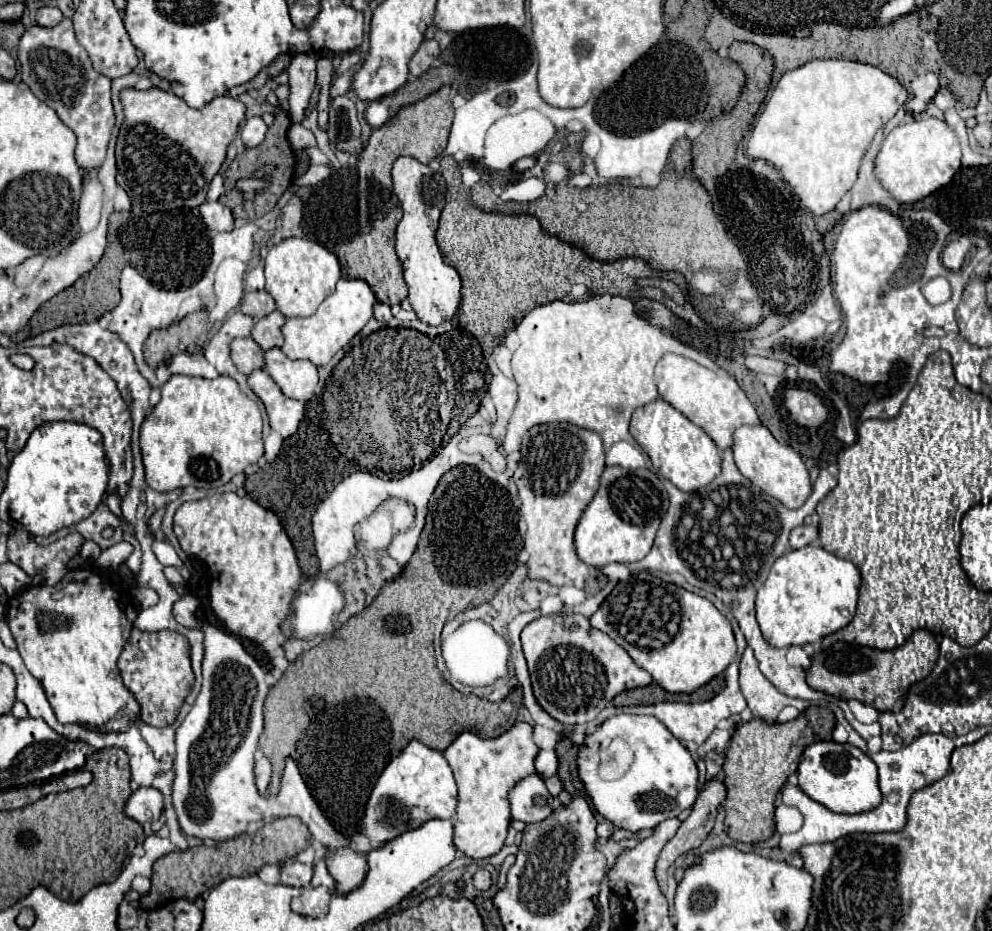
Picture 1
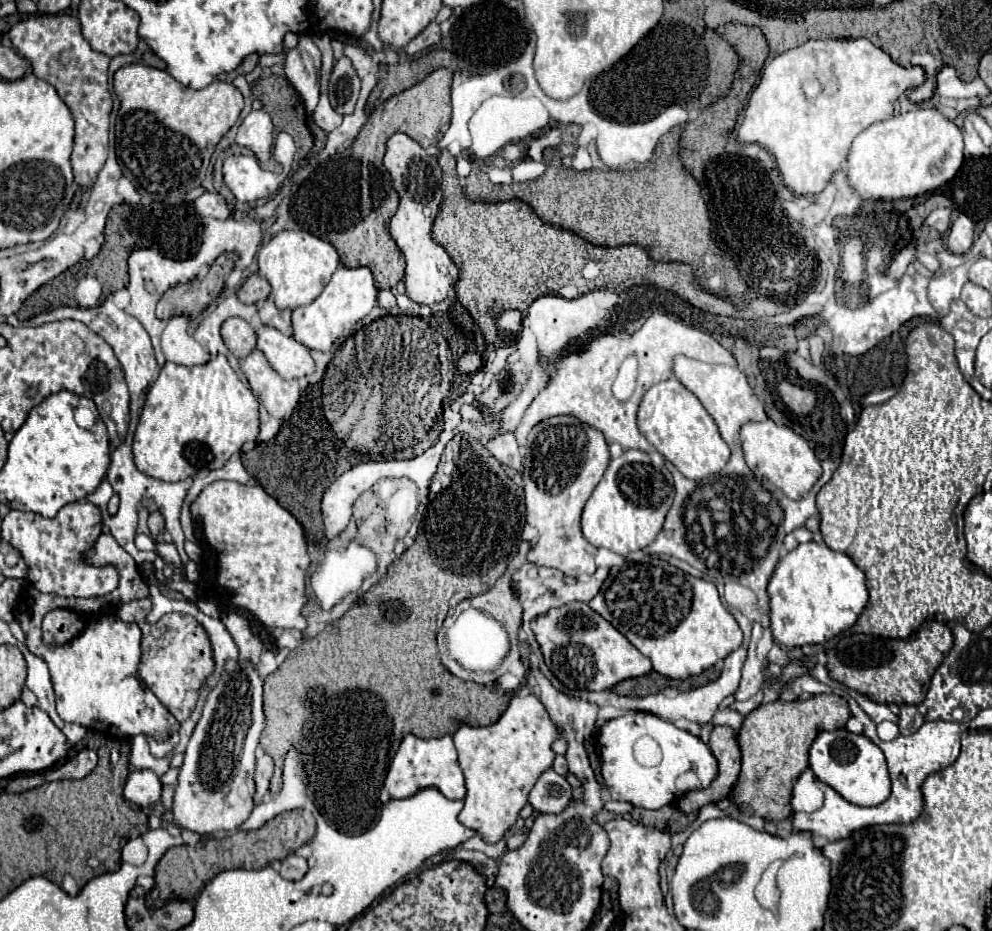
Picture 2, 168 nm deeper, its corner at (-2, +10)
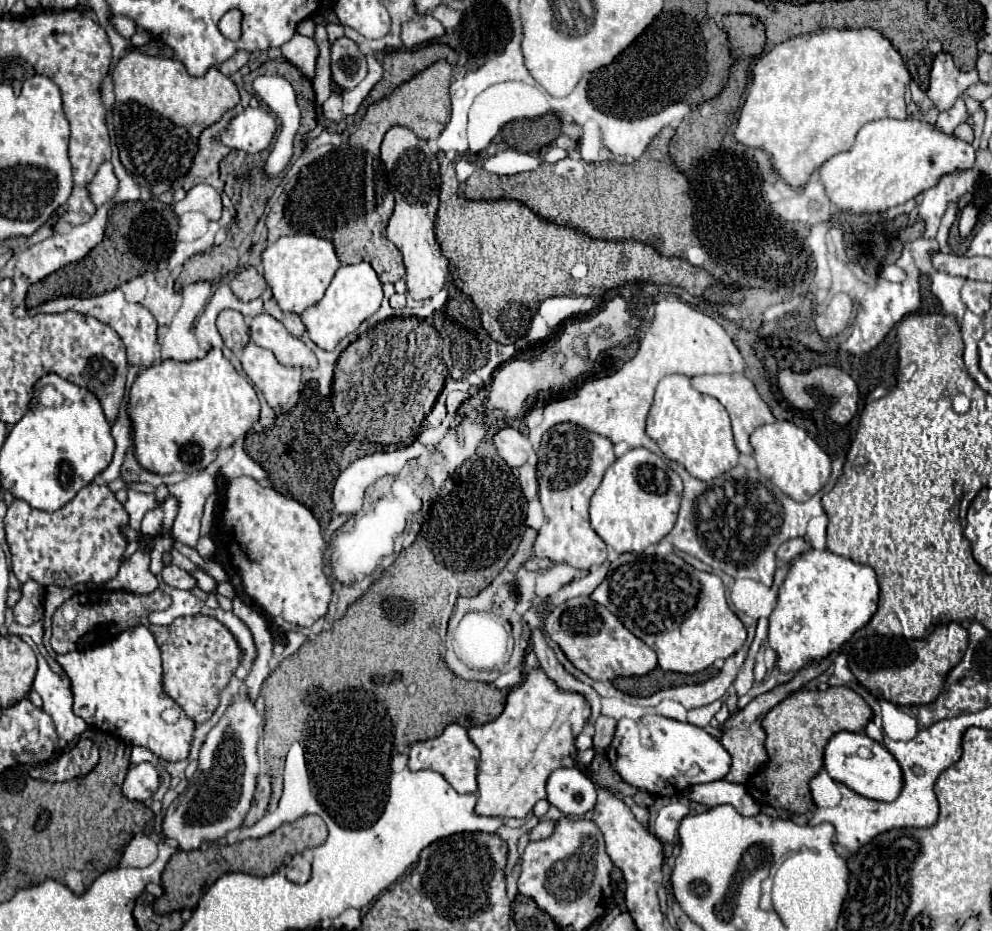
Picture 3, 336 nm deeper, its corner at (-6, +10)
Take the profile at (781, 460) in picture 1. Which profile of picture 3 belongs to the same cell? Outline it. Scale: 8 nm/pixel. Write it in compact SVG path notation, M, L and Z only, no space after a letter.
M775 421L771 425L761 425L751 433L751 445L755 449L755 461L761 475L765 475L773 485L777 485L793 501L807 501L831 475L831 459L817 445L815 439L807 435L805 429L799 429L791 421Z

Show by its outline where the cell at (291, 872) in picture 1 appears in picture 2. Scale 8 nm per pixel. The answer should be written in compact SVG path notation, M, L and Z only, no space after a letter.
M291 853L281 861L281 877L283 879L299 881L299 879L303 879L305 873L307 873L307 859L305 857Z

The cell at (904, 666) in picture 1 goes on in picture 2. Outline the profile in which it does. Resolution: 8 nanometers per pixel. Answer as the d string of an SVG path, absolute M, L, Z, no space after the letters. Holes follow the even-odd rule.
M925 621L915 635L909 639L883 639L873 635L847 635L827 651L827 669L831 679L863 693L877 703L921 703L925 699L925 689L941 665L945 653L953 645L951 629L939 621ZM863 645L863 651L861 651ZM879 693L879 697L877 697Z

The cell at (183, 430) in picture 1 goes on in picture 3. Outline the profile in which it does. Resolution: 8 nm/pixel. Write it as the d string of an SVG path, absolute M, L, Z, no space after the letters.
M211 349L203 359L185 363L165 359L141 369L129 391L127 413L131 419L135 457L143 469L157 475L169 475L173 471L189 473L193 469L205 469L221 449L227 449L253 429L253 423L259 419L259 399L253 385L235 371L221 349Z

